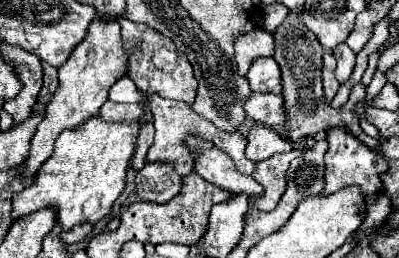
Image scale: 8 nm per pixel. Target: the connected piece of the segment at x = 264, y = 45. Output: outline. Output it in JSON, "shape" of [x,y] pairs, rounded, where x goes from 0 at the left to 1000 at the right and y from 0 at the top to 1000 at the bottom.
{"shape":[[[629,124],[589,155],[589,233],[604,295],[619,287],[629,240],[649,217],[684,217],[684,140],[674,124]]]}

